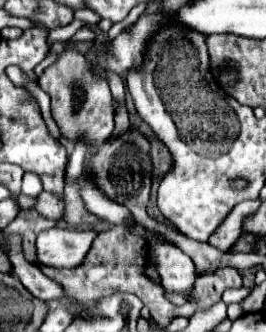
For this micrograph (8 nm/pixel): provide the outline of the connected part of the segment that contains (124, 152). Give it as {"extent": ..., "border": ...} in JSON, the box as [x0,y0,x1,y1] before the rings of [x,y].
{"extent":[90,128,166,232],"border":[[[130,128],[118,138],[110,136],[110,142],[98,146],[98,154],[94,154],[94,162],[90,162],[90,170],[94,170],[94,182],[98,182],[98,190],[102,190],[106,198],[118,200],[118,204],[126,206],[136,222],[166,232],[164,224],[154,222],[146,212],[152,186],[152,160],[150,160],[150,140],[142,132]]]}

